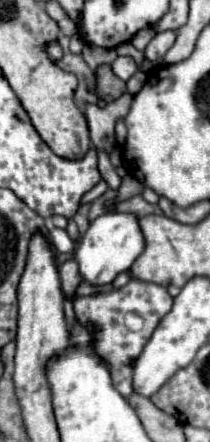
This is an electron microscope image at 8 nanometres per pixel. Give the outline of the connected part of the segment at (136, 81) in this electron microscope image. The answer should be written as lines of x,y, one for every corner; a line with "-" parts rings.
136,71
130,79
128,79
128,93
130,95
136,95
142,87
144,87
144,83
146,83
146,73
144,71

